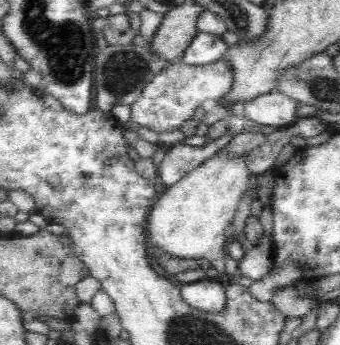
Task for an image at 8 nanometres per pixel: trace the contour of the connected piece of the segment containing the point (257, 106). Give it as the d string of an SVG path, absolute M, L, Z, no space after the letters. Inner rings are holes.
M273 90L259 97L253 97L251 101L245 101L243 103L244 117L259 125L279 129L298 119L295 116L295 109L298 105L293 98Z

